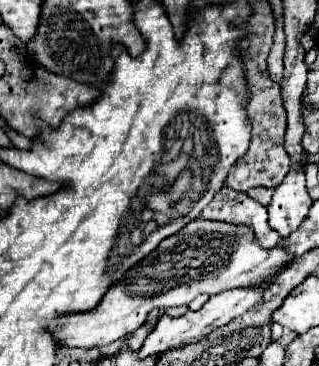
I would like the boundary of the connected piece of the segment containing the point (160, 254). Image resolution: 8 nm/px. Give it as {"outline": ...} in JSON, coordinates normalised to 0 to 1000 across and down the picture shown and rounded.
{"outline":[[[608,598],[583,620],[571,620],[558,637],[520,648],[470,697],[458,697],[439,719],[414,724],[382,762],[370,762],[357,779],[345,779],[345,790],[332,795],[332,806],[320,811],[307,839],[295,839],[295,850],[194,861],[150,888],[150,904],[163,910],[176,937],[207,954],[226,954],[226,948],[288,954],[288,948],[339,943],[339,937],[382,926],[382,921],[408,915],[414,904],[426,904],[458,877],[458,861],[476,844],[589,833],[621,801],[677,806],[708,790],[796,784],[796,779],[828,773],[828,757],[840,768],[840,740],[871,740],[871,719],[878,719],[871,691],[884,691],[884,680],[871,680],[871,675],[853,675],[853,680],[809,675],[809,658],[796,653],[796,631],[777,626],[771,615]]]}

